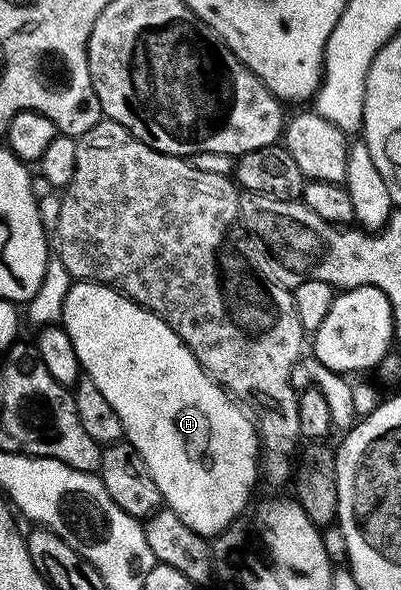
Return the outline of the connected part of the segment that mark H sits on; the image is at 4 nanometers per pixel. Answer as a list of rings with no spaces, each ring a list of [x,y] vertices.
[[[88,280],[73,282],[66,294],[66,302],[62,306],[62,327],[70,342],[74,342],[74,354],[78,354],[83,375],[89,376],[94,386],[98,386],[98,390],[102,390],[103,396],[109,400],[110,406],[114,406],[114,414],[118,414],[118,418],[122,421],[124,439],[134,446],[134,450],[138,450],[138,454],[142,454],[142,458],[146,458],[150,478],[158,482],[161,501],[170,510],[174,510],[174,514],[178,514],[178,518],[182,518],[182,522],[186,522],[186,526],[190,526],[190,530],[197,532],[199,536],[205,538],[219,536],[235,521],[232,519],[247,506],[248,495],[256,484],[256,476],[258,480],[258,461],[262,456],[262,445],[259,436],[256,435],[256,425],[250,419],[249,413],[204,371],[204,367],[197,362],[194,354],[190,354],[187,346],[178,338],[178,334],[174,334],[174,330],[170,330],[170,326],[166,326],[162,318],[158,318],[150,310],[134,303],[128,296],[114,291],[113,288],[108,288],[104,284],[92,284]]]

